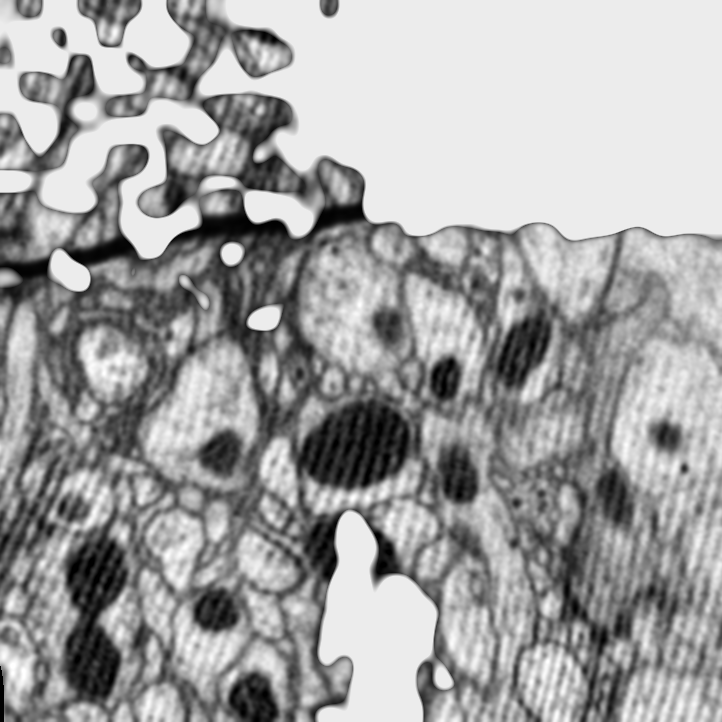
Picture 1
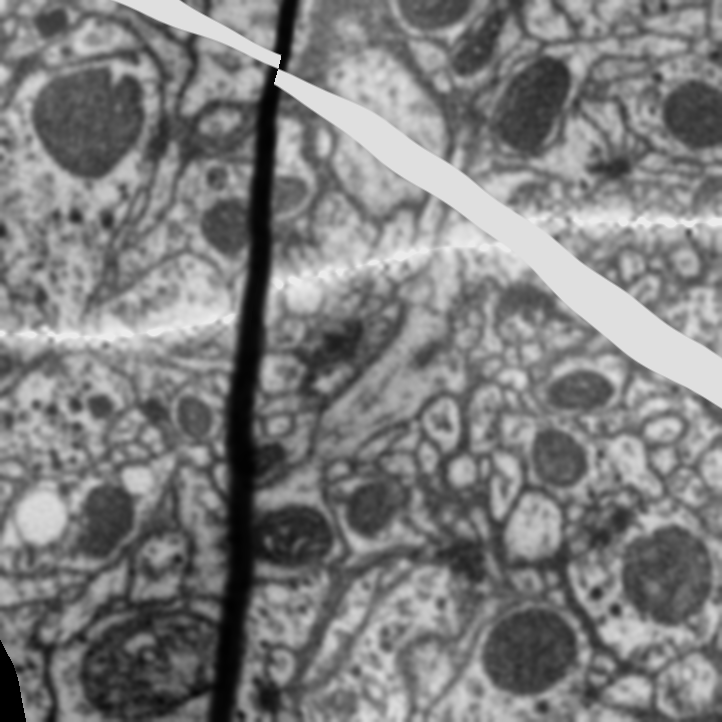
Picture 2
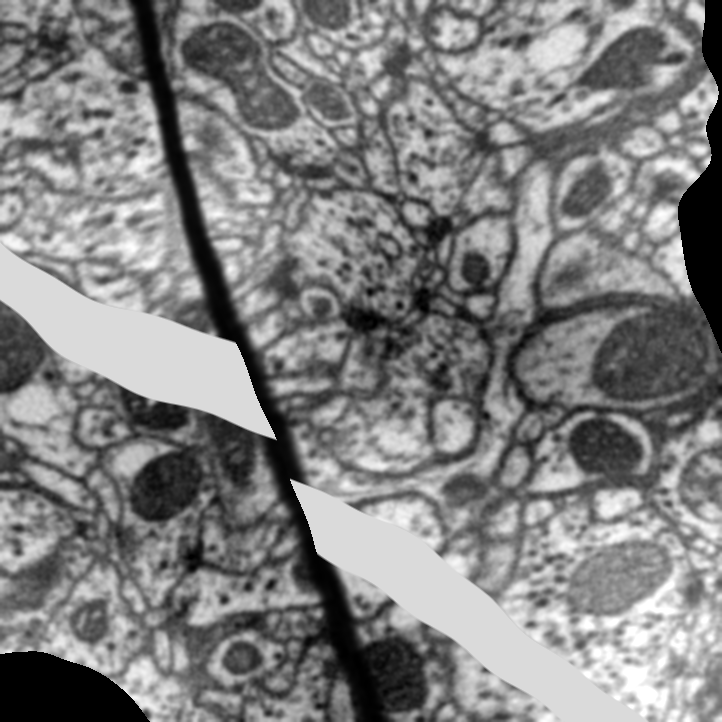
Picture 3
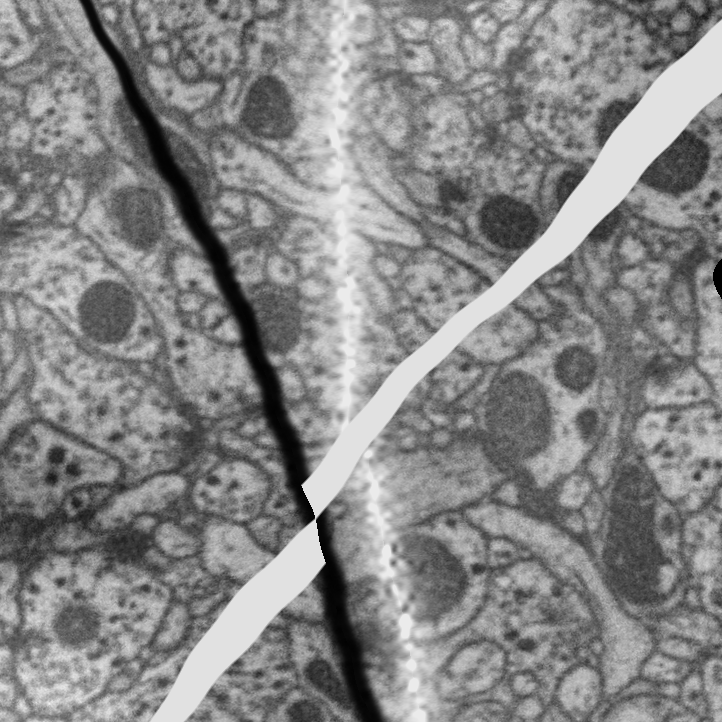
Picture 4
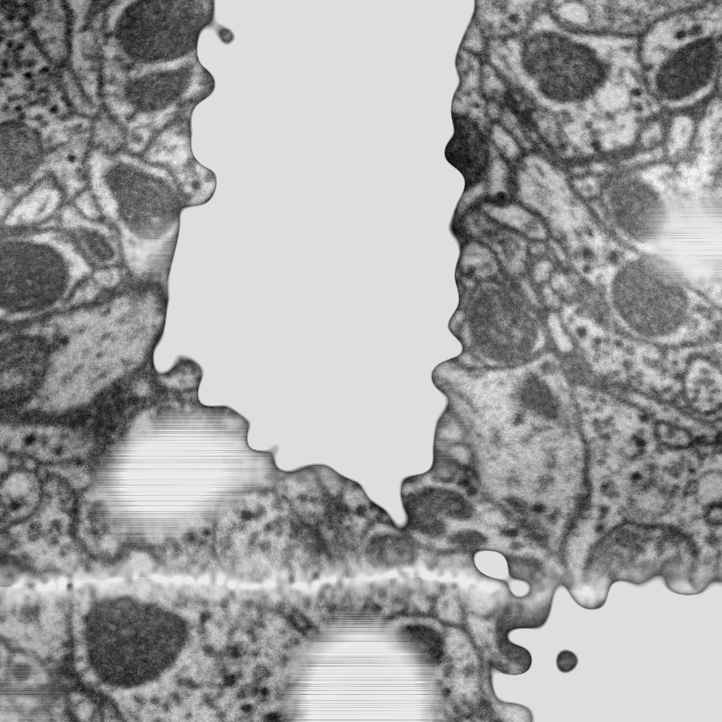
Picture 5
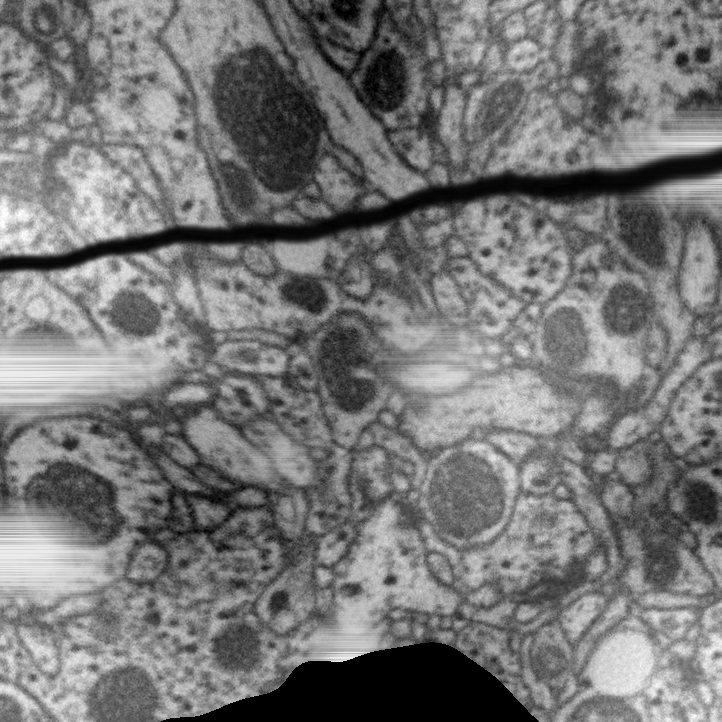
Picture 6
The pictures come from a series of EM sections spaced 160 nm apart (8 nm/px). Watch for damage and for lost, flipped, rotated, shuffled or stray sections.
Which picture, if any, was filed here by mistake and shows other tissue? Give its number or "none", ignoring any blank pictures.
1

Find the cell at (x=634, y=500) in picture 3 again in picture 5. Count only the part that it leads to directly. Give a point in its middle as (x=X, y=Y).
(x=37, y=205)

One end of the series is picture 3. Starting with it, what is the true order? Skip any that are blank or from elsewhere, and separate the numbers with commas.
3, 5, 2, 6, 4

